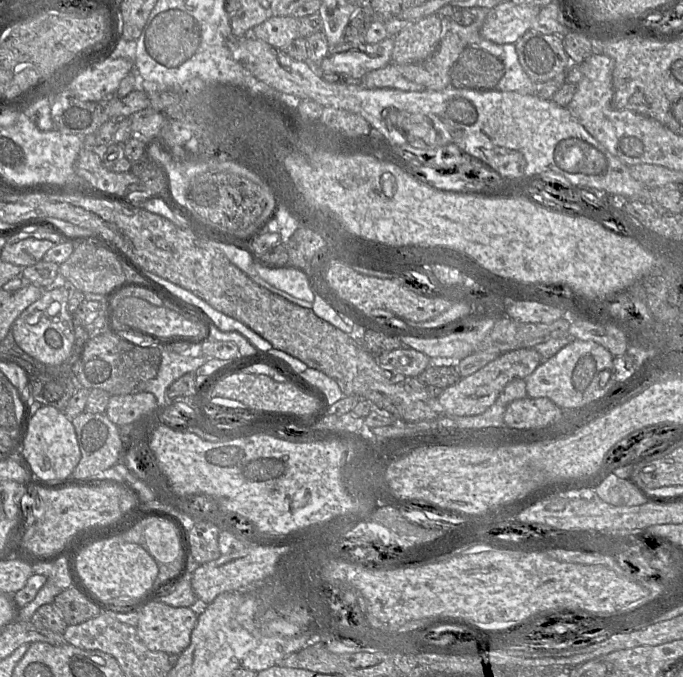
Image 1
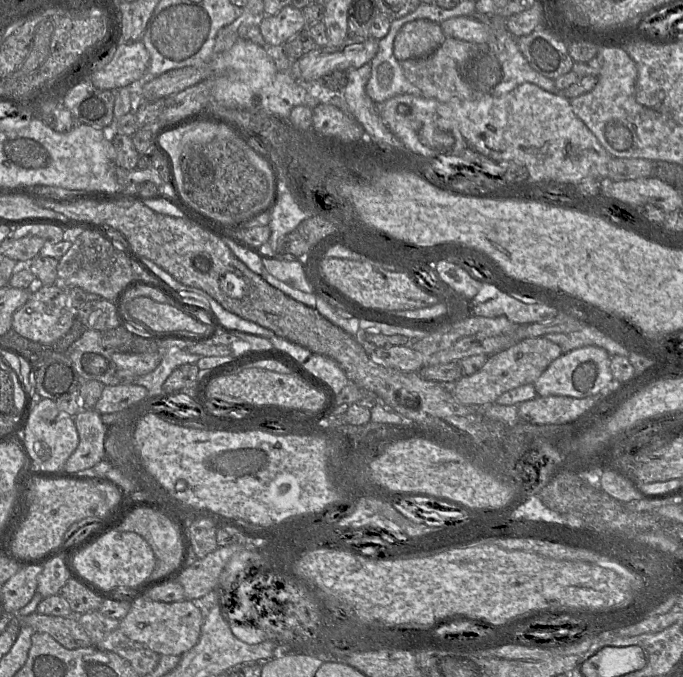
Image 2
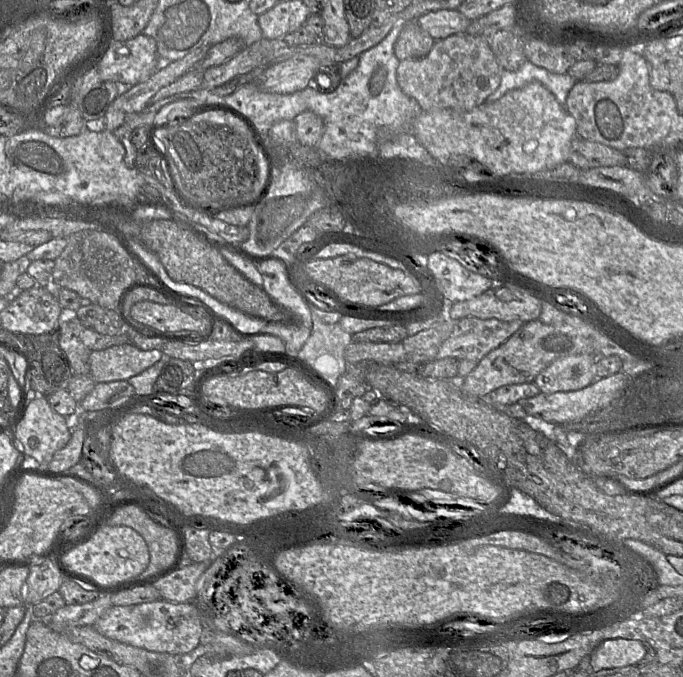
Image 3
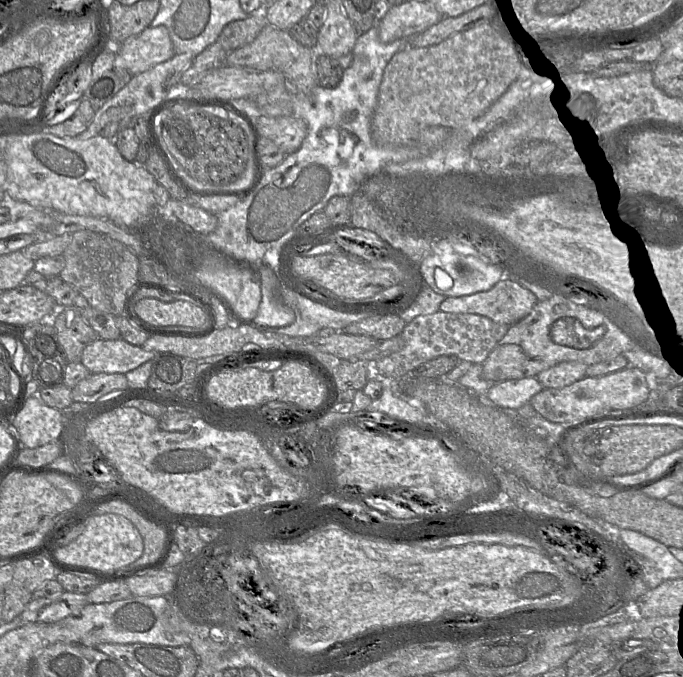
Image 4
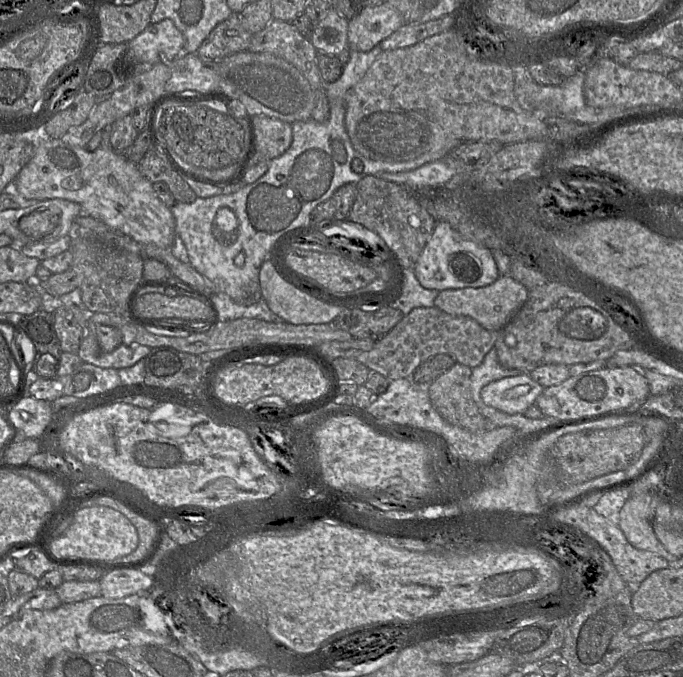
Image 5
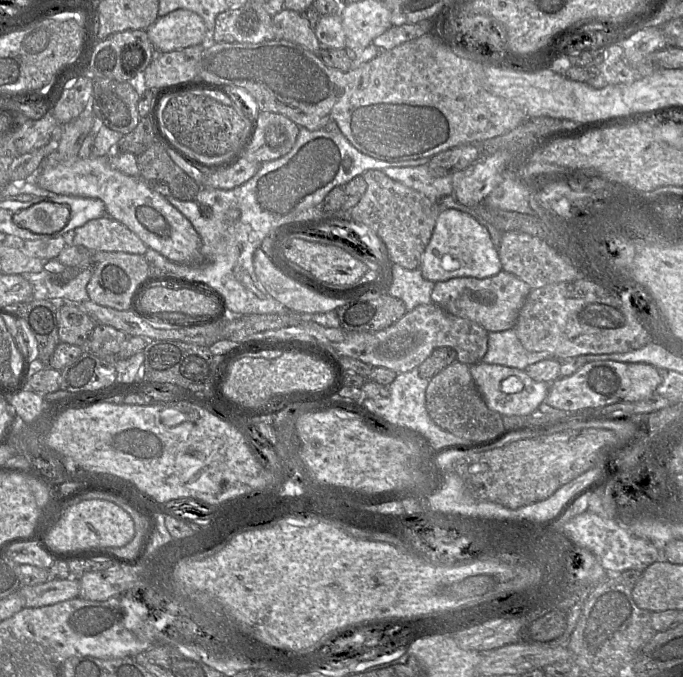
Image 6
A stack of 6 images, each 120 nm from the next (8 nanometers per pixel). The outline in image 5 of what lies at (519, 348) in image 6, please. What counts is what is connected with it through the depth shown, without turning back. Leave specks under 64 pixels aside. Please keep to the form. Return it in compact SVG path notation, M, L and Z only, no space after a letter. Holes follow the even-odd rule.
M495 347L484 357L480 365L471 372L471 395L480 412L486 405L481 398L481 390L487 384L506 377L523 374L522 371L502 366L497 358Z

